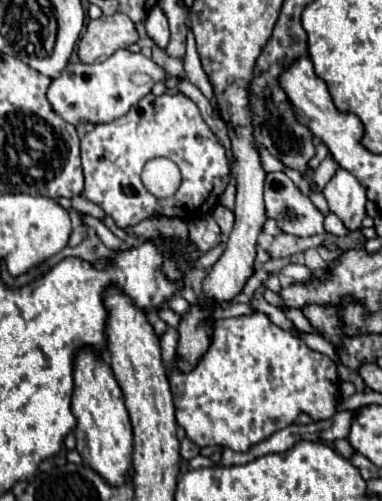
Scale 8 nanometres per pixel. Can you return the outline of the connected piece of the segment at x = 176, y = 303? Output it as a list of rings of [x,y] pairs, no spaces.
[[[177,294],[175,298],[171,298],[169,300],[169,304],[167,304],[173,312],[177,312],[177,314],[187,314],[191,308],[189,308],[189,302],[187,300],[183,300],[183,296],[181,294]]]

